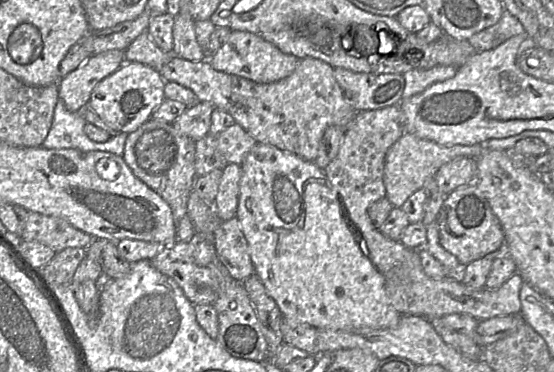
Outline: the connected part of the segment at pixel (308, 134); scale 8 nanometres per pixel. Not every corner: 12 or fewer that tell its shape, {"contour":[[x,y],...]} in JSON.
{"contour":[[208,59],[158,72],[258,143],[314,161],[358,113],[324,61],[257,83]]}

